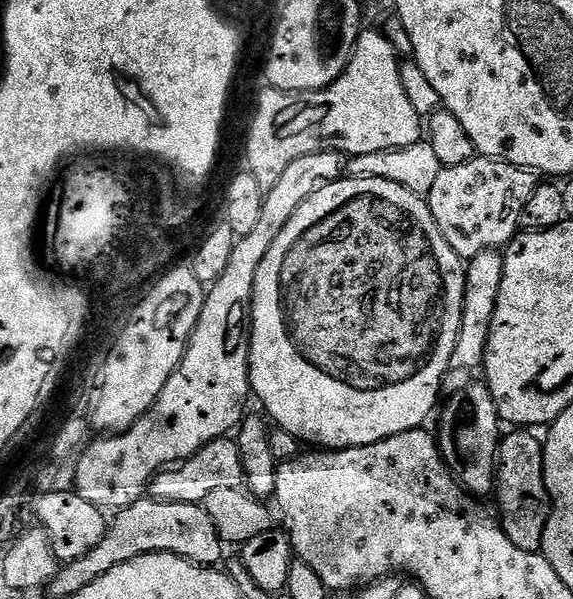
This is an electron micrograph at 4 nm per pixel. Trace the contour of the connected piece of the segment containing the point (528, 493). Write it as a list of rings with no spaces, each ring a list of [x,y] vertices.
[[[514,429],[499,442],[496,496],[502,510],[501,525],[516,549],[541,552],[546,523],[550,519],[550,494],[544,477],[543,440],[526,429]]]

